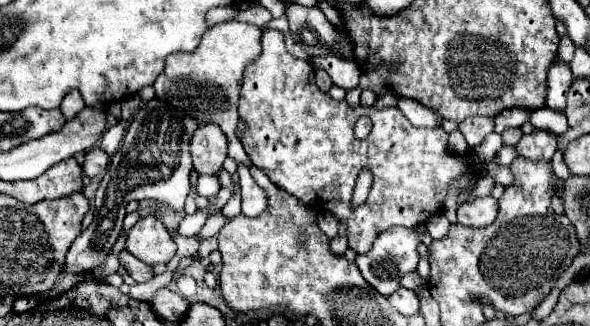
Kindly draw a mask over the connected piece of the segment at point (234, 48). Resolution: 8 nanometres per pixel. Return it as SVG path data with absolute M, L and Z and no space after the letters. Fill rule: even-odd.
M227 21L209 27L203 35L201 45L193 53L175 53L165 61L165 69L155 81L155 95L169 105L185 111L195 117L199 123L217 123L229 139L229 157L237 163L252 164L249 156L243 151L241 141L235 135L237 125L237 101L245 67L261 53L261 29L249 23Z

